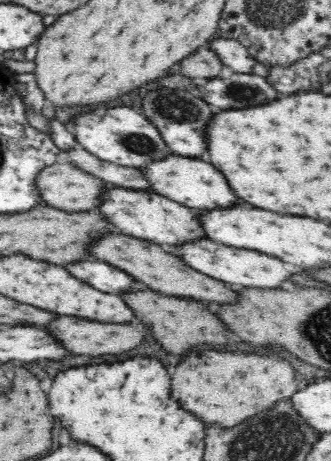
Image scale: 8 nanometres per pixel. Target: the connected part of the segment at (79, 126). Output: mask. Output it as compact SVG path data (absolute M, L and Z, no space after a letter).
M110 108L104 118L98 118L94 114L84 114L76 120L74 132L77 146L82 146L99 159L107 163L117 164L123 167L146 168L152 162L166 160L174 155L174 151L164 141L158 127L142 114L138 114L132 108Z

